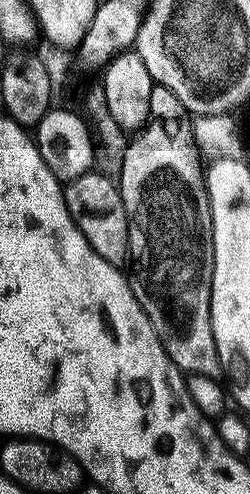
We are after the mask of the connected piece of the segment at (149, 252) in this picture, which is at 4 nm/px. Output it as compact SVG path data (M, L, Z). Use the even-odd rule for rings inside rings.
M159 85L153 86L148 119L129 138L118 176L122 205L128 218L126 274L134 297L138 297L138 305L142 305L150 325L154 325L158 341L162 341L173 367L183 371L185 376L201 375L220 379L222 375L220 358L214 341L210 313L214 265L212 210L208 204L208 190L202 176L202 165L200 167L196 157L193 120L193 116L182 105L182 101L178 101L178 97L170 93L170 89Z

